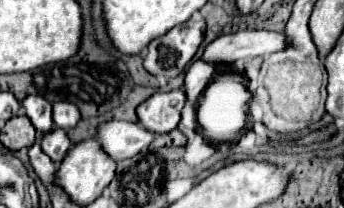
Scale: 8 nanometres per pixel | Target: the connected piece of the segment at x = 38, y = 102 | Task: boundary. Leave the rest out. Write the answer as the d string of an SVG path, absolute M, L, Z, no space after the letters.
M30 95L22 101L22 109L24 115L34 123L38 133L46 133L52 129L52 105L46 99Z

